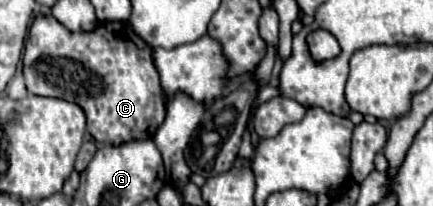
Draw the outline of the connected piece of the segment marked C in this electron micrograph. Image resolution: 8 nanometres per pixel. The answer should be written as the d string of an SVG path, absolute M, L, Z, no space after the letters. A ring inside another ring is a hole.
M37 16L29 28L23 52L23 76L31 94L55 96L79 104L87 114L87 132L101 144L153 138L167 114L167 100L153 64L153 48L133 32L129 22L99 22L91 32L71 32L53 16Z

